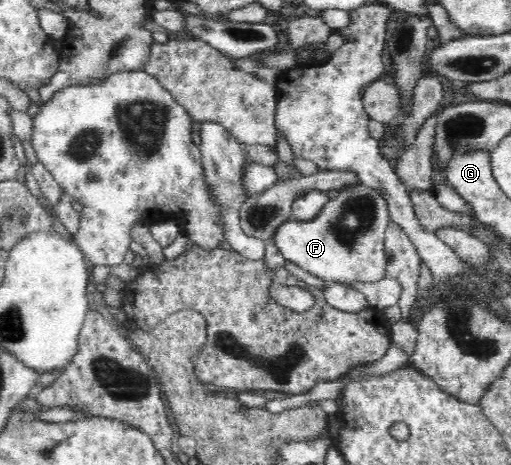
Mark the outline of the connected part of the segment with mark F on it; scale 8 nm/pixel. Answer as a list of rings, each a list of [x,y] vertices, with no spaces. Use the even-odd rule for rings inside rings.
[[[364,184],[344,187],[344,190],[339,192],[340,194],[334,200],[330,199],[314,218],[305,221],[288,220],[282,226],[278,226],[271,239],[286,261],[295,263],[318,278],[342,284],[354,281],[380,281],[387,276],[384,241],[386,230],[391,222],[385,197],[380,190],[372,190]]]

